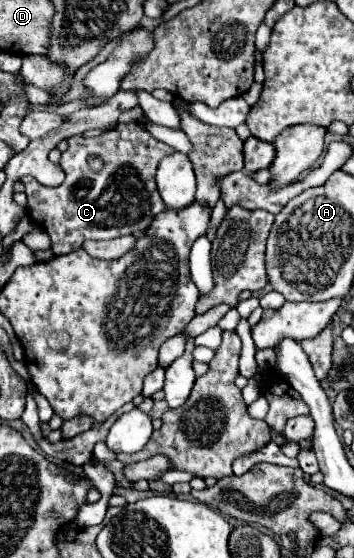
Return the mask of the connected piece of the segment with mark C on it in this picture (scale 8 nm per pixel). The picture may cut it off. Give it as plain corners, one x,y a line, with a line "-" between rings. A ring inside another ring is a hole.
137,122
119,124
95,138
71,136
69,148
59,160
65,170
65,182
61,186
43,186
33,176
21,178
29,198
27,212
49,234
51,250
57,256
81,248
85,240
111,240
125,234
141,234
165,208
155,188
155,172
159,160
173,152
171,146
155,140
-
89,154
99,154
105,160
101,172
93,172
87,166

